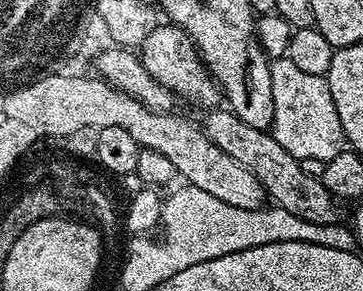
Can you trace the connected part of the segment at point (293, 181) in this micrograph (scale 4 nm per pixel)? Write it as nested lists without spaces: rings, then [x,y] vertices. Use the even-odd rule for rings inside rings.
[[[228,108],[211,111],[205,122],[203,121],[203,129],[205,135],[216,146],[223,148],[223,152],[231,156],[231,160],[243,164],[243,168],[252,172],[255,180],[263,184],[266,195],[276,205],[287,208],[287,212],[292,212],[294,216],[303,220],[311,220],[311,224],[335,224],[346,221],[346,203],[334,198],[333,193],[324,186],[320,178],[307,176],[300,161],[293,158],[282,144],[277,143],[269,130],[251,128],[251,124],[243,124],[243,120],[239,120],[239,116],[235,116]]]

